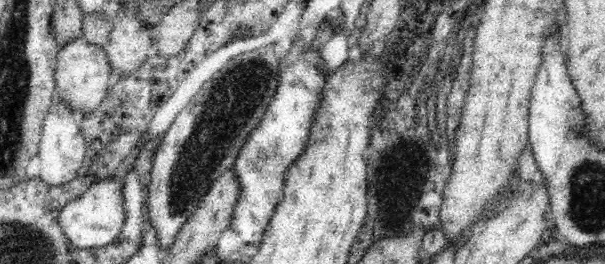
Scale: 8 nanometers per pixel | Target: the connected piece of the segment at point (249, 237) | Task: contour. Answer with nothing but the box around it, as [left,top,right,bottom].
[229,20,333,246]

